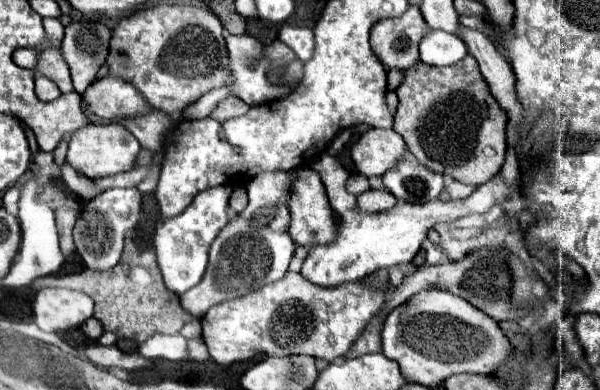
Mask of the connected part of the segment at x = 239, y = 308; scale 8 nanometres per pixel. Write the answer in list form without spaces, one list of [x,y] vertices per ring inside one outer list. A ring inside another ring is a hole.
[[[287,272],[273,284],[265,284],[255,292],[213,306],[201,318],[203,340],[209,348],[209,356],[225,368],[263,354],[309,354],[335,362],[345,356],[367,322],[379,312],[383,300],[385,288],[371,288],[365,278],[335,288],[321,288],[299,272]]]

